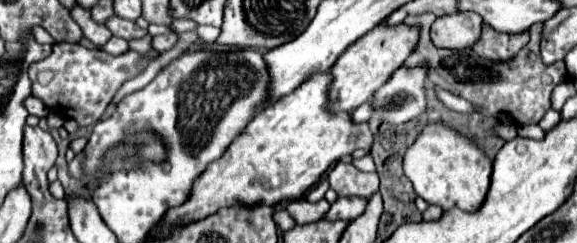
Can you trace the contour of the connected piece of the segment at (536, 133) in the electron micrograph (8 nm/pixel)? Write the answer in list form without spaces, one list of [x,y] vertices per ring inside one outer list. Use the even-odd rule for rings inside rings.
[[[516,125],[518,135],[520,137],[528,137],[528,139],[542,139],[544,131],[538,125]]]

